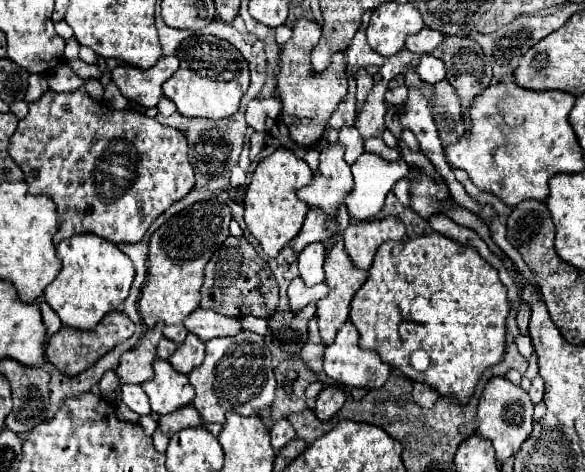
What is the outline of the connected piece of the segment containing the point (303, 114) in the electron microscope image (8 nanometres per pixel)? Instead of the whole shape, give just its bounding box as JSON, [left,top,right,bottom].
[278,19,348,147]

